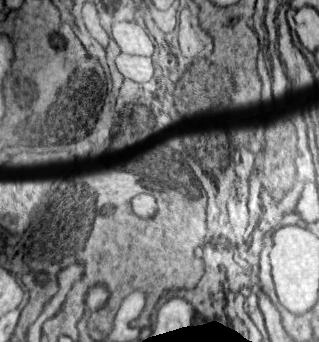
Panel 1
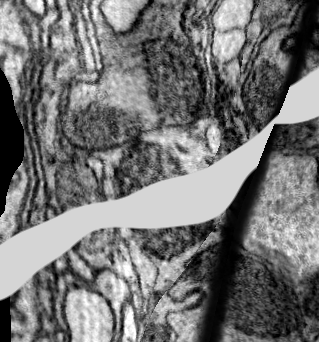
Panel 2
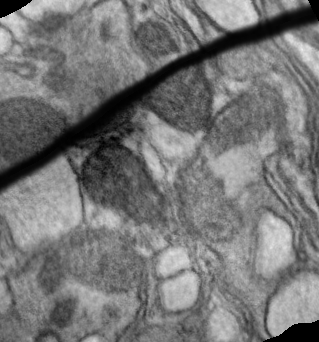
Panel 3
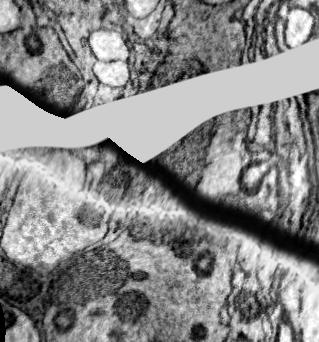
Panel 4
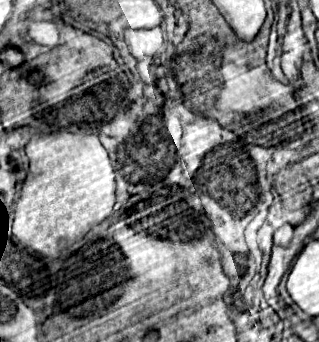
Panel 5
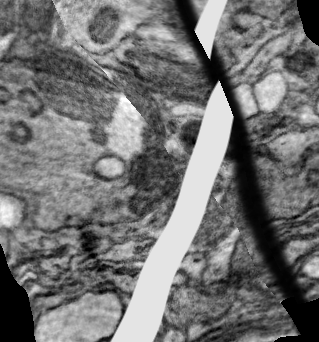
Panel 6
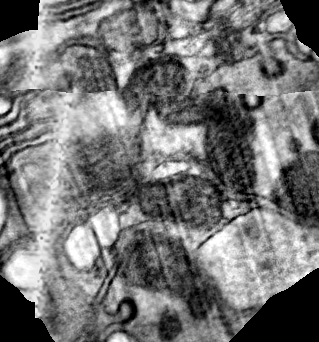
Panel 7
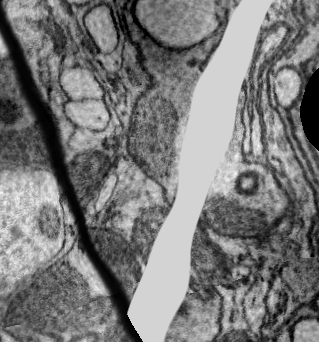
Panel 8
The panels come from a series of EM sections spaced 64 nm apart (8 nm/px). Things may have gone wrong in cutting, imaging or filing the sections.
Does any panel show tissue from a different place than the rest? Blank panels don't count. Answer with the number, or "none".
none

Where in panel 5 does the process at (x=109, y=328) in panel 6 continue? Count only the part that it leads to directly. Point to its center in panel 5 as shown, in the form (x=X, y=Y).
(x=310, y=286)

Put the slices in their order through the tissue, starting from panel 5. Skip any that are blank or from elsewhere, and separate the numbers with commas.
5, 3, 2, 7, 4, 8, 1, 6

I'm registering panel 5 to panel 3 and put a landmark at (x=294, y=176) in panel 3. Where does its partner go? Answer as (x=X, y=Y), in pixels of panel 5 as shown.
(x=293, y=53)

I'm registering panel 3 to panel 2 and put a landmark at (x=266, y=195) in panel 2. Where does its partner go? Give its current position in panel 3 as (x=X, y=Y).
(x=39, y=191)

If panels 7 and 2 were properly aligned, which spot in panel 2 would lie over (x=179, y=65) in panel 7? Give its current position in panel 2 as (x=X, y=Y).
(x=155, y=253)

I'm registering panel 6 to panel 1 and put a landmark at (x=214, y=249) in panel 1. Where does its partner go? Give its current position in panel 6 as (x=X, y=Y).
(x=78, y=236)

